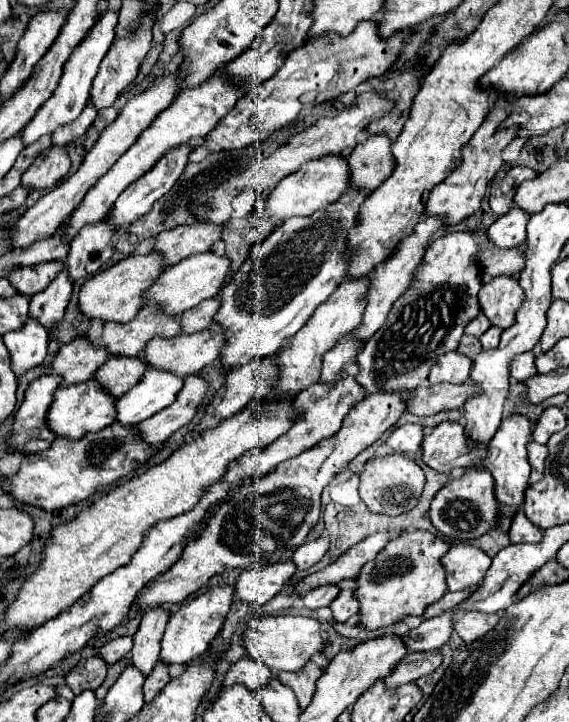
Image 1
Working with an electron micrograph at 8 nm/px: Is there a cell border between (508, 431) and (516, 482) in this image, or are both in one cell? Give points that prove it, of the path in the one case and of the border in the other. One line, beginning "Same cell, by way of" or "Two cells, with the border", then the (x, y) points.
Same cell, by way of (512, 457)

